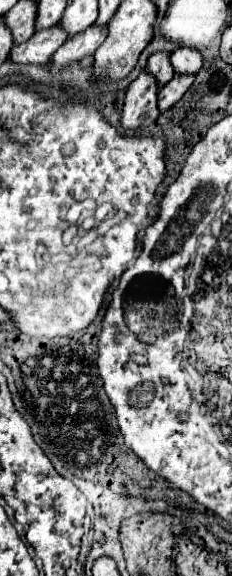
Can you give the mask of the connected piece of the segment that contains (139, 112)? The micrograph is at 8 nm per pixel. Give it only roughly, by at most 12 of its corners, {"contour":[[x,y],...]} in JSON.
{"contour":[[140,72],[126,88],[122,130],[158,118],[158,82]]}

